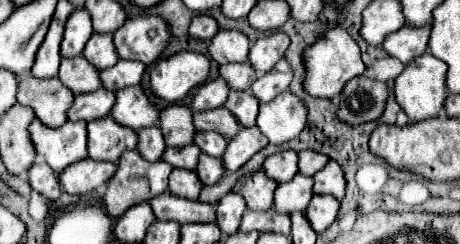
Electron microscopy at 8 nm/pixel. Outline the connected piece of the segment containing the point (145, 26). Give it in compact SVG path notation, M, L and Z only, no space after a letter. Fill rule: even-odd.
M135 16L127 20L115 34L113 44L121 60L137 60L145 66L153 64L171 40L169 26L159 16ZM153 30L153 38L149 36Z

